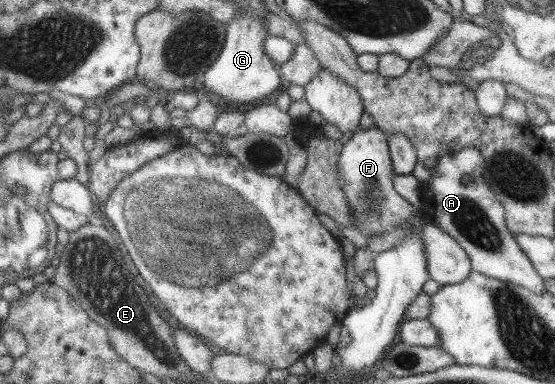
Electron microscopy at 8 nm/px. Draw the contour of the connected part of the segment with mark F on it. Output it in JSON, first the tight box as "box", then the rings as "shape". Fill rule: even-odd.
{"box":[336,127,422,240],"shape":[[[375,127],[357,130],[342,145],[336,162],[336,172],[341,179],[341,191],[350,212],[350,220],[352,220],[351,227],[357,228],[367,240],[395,229],[410,216],[417,215],[422,220],[419,208],[411,206],[393,190],[394,172],[388,153],[387,137],[387,134]]]}

